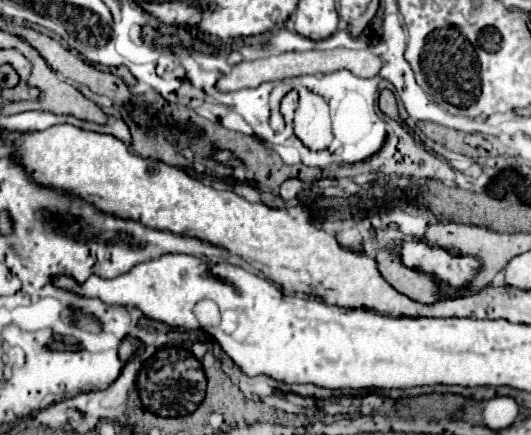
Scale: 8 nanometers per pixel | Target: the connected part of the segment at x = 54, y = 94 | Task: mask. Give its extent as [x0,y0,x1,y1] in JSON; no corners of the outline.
[29,56,107,122]

